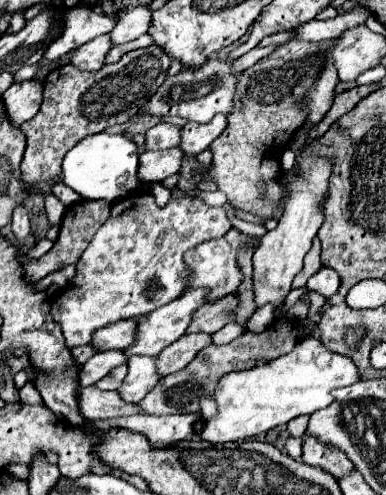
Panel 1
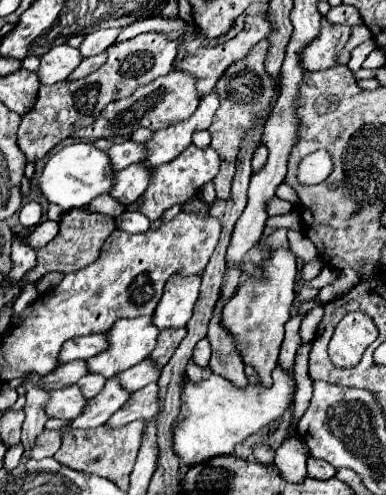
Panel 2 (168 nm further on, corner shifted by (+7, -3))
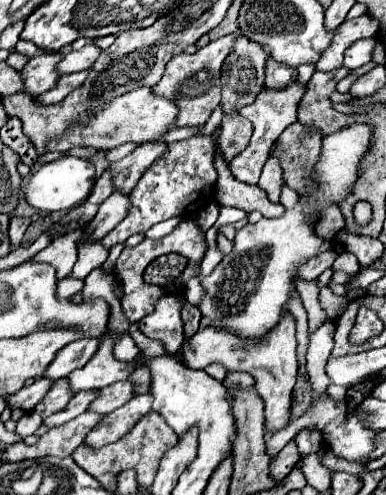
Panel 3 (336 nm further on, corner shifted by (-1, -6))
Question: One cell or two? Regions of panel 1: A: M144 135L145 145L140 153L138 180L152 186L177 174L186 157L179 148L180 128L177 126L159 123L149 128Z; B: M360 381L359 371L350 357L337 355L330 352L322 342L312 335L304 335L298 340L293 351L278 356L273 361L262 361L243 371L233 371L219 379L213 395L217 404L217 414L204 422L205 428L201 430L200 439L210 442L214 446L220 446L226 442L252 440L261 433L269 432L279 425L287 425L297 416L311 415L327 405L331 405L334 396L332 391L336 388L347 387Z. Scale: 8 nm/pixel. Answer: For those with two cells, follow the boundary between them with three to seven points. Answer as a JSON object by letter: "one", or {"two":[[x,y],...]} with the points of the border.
{"A":{"two":[[178,147],[160,149],[143,150]]},"B":"one"}

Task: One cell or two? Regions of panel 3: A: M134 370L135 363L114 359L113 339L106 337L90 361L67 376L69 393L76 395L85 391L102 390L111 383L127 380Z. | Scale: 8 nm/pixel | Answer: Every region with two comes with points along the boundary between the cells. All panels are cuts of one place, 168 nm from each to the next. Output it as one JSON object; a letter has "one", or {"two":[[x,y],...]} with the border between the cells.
{"A":"one"}

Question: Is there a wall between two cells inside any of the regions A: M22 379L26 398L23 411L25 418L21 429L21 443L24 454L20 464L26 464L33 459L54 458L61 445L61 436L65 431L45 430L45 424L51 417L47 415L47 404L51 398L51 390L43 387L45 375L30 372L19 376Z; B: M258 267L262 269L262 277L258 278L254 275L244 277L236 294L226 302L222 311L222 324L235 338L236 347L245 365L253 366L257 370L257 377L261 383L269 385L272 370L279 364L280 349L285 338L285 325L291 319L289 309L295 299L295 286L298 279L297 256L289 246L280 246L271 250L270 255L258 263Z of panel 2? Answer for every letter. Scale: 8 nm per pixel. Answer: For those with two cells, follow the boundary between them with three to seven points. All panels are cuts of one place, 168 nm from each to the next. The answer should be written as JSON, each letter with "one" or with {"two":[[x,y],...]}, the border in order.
{"A":{"two":[[45,430],[35,440],[35,444],[30,451],[31,457]]},"B":"one"}

